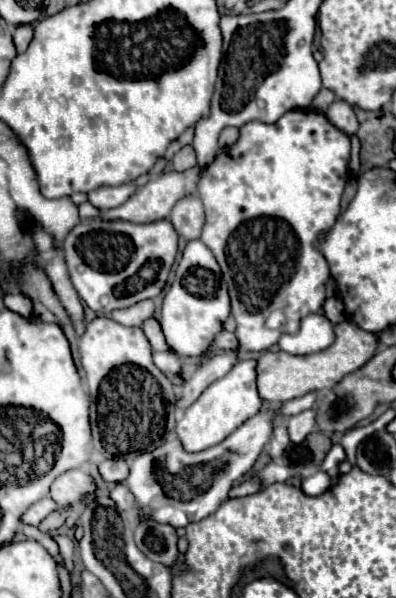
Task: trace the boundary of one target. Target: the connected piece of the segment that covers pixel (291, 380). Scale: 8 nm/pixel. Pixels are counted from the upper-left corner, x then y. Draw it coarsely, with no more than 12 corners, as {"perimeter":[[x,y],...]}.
{"perimeter":[[351,321],[311,355],[263,351],[257,391],[285,403],[329,389],[379,349]]}

